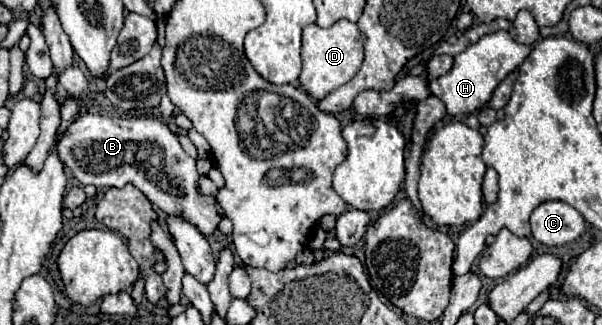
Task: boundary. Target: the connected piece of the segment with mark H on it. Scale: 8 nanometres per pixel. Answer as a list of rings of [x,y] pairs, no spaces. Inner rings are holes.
[[[497,30],[493,34],[487,34],[479,42],[471,44],[465,52],[455,56],[455,64],[453,64],[453,70],[449,74],[431,80],[431,94],[439,96],[445,102],[447,112],[451,116],[471,114],[473,110],[479,110],[489,102],[497,84],[509,72],[513,72],[517,66],[521,66],[523,60],[529,56],[529,52],[531,52],[531,46],[515,42],[509,36],[509,32],[505,32],[505,30]]]

